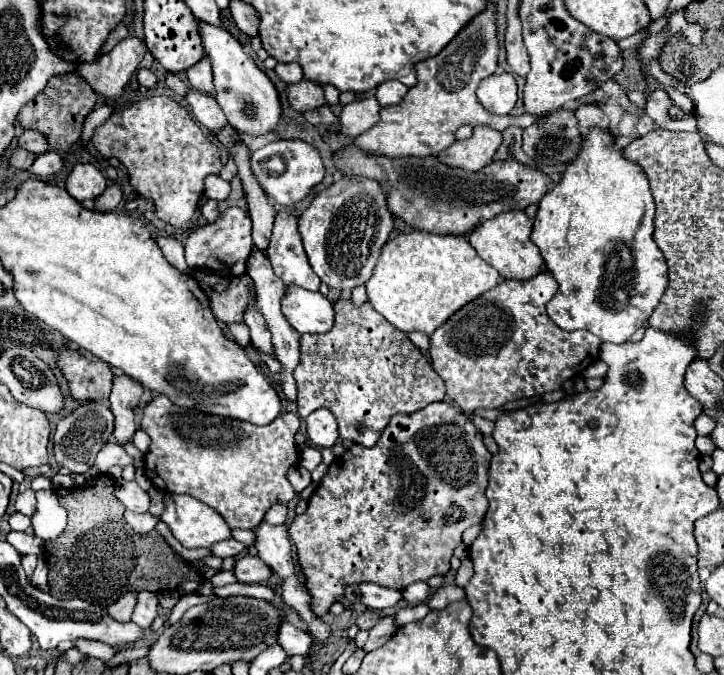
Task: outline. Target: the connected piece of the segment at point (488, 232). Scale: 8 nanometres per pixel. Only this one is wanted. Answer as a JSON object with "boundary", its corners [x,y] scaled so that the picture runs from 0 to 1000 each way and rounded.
{"boundary":[[[704,311],[657,335],[646,347],[646,359],[669,388],[674,388],[691,403],[696,415],[732,415],[749,403],[751,391],[740,361],[732,359],[732,344],[735,344],[735,326],[721,311]]]}

